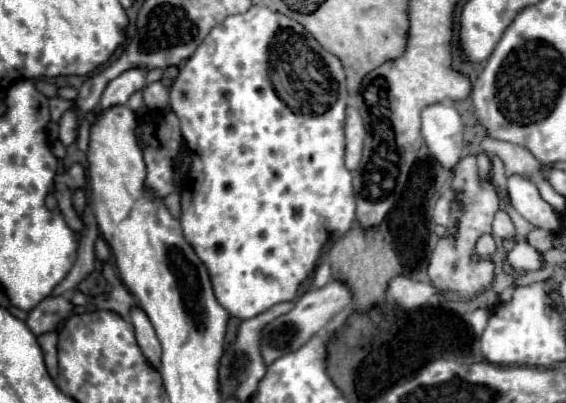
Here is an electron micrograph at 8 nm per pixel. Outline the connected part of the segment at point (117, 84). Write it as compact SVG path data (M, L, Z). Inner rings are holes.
M127 69L127 73L121 73L113 81L109 81L107 89L101 97L101 107L113 107L113 105L125 105L127 99L137 91L145 87L145 69Z

